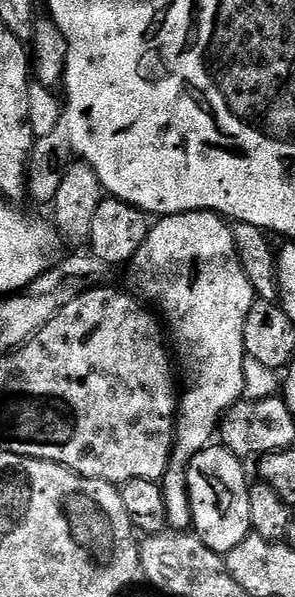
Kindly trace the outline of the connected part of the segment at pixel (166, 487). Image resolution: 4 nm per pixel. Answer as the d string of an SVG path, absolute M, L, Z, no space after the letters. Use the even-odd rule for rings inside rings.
M177 213L155 220L140 251L136 251L131 259L128 272L130 281L134 284L133 292L143 302L154 301L153 308L160 314L172 338L177 364L178 361L182 364L182 373L186 376L186 390L181 390L174 422L174 450L170 456L170 466L160 482L166 504L167 526L174 531L186 531L192 525L186 469L192 459L200 455L200 451L210 448L226 412L236 402L243 400L244 359L247 356L244 347L244 319L248 319L248 311L252 311L256 298L252 283L248 283L248 275L244 275L244 267L240 267L240 259L234 246L233 228L216 213Z

